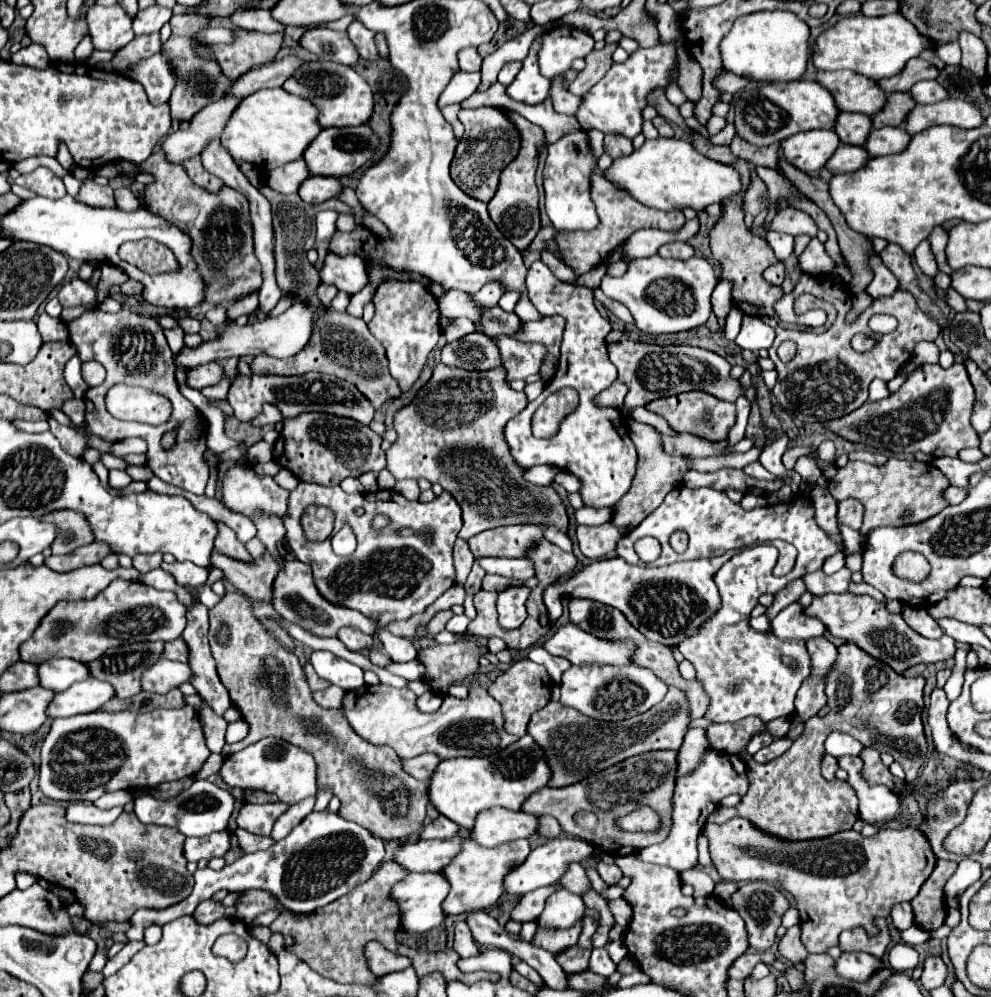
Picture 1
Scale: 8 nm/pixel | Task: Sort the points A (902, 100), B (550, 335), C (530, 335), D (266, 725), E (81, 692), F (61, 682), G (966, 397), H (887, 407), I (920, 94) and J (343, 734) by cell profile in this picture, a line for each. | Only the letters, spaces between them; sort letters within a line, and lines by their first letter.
A
B C
D J
E
F
G H
I

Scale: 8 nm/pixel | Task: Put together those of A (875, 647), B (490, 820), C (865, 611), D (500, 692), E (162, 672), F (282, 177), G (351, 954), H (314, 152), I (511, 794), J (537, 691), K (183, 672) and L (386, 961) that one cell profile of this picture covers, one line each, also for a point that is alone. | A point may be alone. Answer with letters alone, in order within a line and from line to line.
A C
B
D J
E K
F
G
H
I
L

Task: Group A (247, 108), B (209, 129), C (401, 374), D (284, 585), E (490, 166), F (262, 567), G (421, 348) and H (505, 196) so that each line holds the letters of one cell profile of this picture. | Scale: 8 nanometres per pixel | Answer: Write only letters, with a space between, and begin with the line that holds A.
A
B
C G
D
E
F
H

